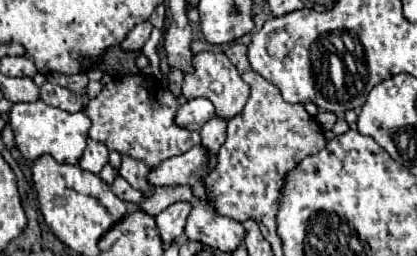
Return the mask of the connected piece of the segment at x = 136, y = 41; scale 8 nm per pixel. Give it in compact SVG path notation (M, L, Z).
M144 21L144 23L136 25L128 33L128 37L122 41L122 49L126 49L126 51L140 51L144 47L144 43L148 41L150 33L152 33L152 23L150 21Z

